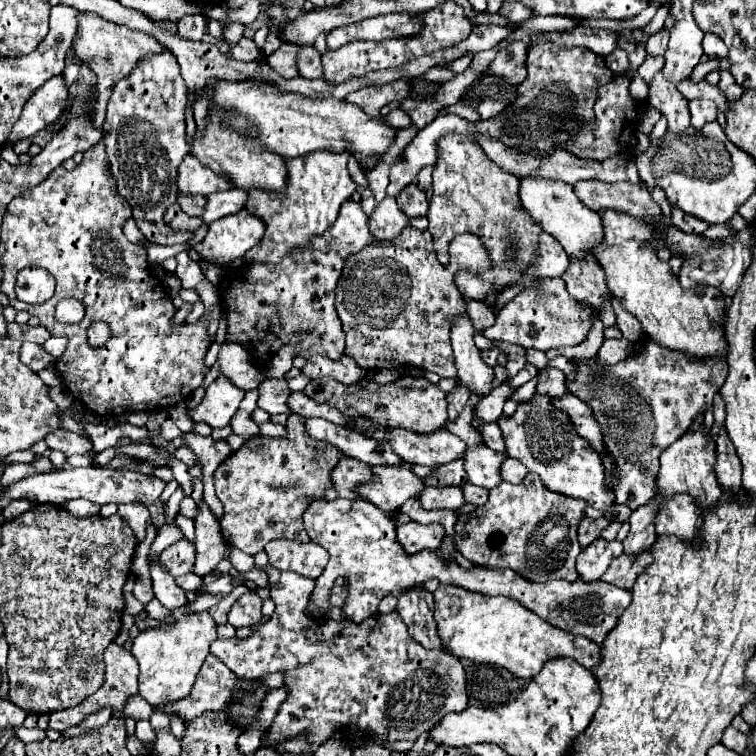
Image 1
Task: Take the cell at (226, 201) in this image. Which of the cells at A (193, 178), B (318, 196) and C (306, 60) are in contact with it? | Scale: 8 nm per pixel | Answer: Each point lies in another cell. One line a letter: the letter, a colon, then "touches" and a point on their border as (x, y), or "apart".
A: touches (218, 191)
B: touches (246, 199)
C: apart

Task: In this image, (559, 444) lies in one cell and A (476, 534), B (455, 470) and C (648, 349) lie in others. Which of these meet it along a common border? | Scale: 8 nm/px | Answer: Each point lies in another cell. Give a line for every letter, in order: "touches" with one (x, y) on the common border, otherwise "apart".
A: touches (554, 491)
B: apart
C: touches (613, 496)

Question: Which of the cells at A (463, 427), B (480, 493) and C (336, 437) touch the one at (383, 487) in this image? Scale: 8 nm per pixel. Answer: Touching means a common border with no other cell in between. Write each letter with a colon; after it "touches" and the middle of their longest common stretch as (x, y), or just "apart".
A: apart
B: apart
C: touches (388, 465)

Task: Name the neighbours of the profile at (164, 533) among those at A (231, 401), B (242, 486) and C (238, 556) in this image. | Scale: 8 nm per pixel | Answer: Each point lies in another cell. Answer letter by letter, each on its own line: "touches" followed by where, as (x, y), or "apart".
A: apart
B: apart
C: apart

